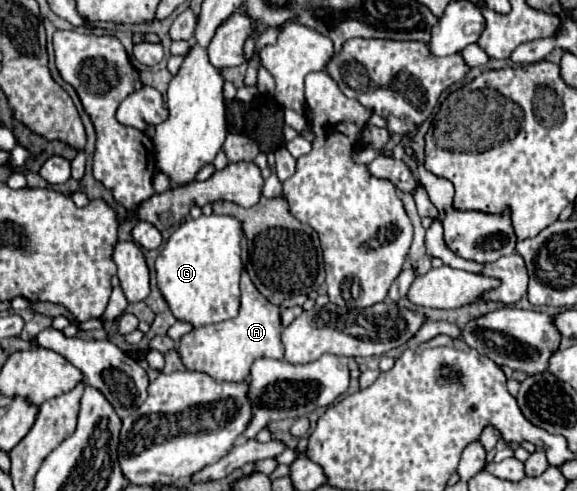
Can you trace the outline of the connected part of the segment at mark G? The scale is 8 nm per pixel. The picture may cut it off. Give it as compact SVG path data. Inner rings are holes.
M228 215L186 219L156 259L156 281L172 315L192 327L220 323L238 315L240 305L240 237L242 225Z

